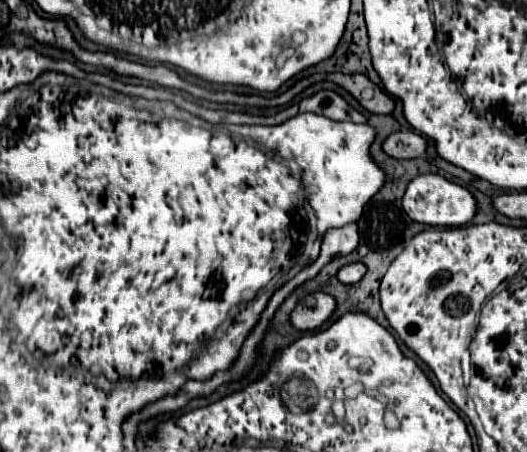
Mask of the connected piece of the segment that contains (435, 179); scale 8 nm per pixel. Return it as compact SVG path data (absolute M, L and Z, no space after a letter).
M426 175L426 177L414 177L414 181L408 183L406 193L402 197L402 209L412 221L418 221L422 225L460 227L476 215L476 199L472 197L470 191L440 175Z

